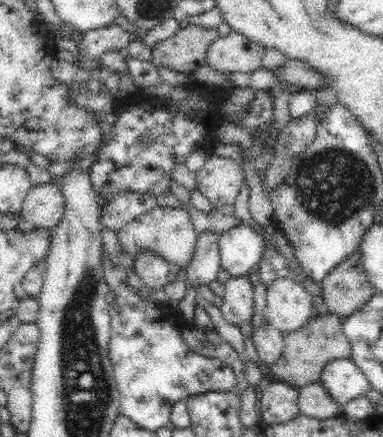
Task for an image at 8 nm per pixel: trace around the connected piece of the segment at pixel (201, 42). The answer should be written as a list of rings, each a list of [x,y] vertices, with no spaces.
[[[191,25],[179,29],[173,36],[151,47],[151,63],[157,68],[190,74],[200,66],[205,66],[207,49],[220,36],[216,29]]]

